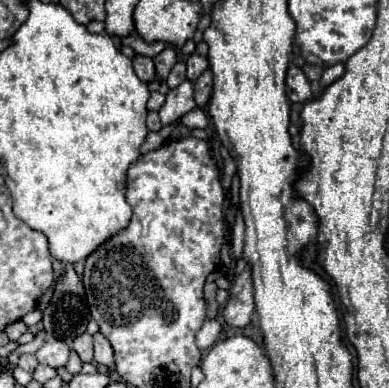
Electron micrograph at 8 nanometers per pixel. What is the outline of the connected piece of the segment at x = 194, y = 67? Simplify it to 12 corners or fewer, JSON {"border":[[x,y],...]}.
{"border":[[189,55],[187,79],[195,81],[209,67],[207,57]]}

